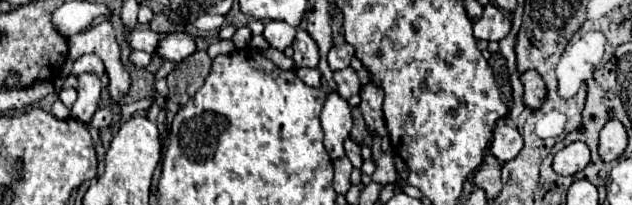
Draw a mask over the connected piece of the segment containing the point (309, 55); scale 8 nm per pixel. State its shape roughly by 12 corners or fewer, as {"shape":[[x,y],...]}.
{"shape":[[305,29],[293,41],[293,61],[299,67],[317,67],[319,49]]}

